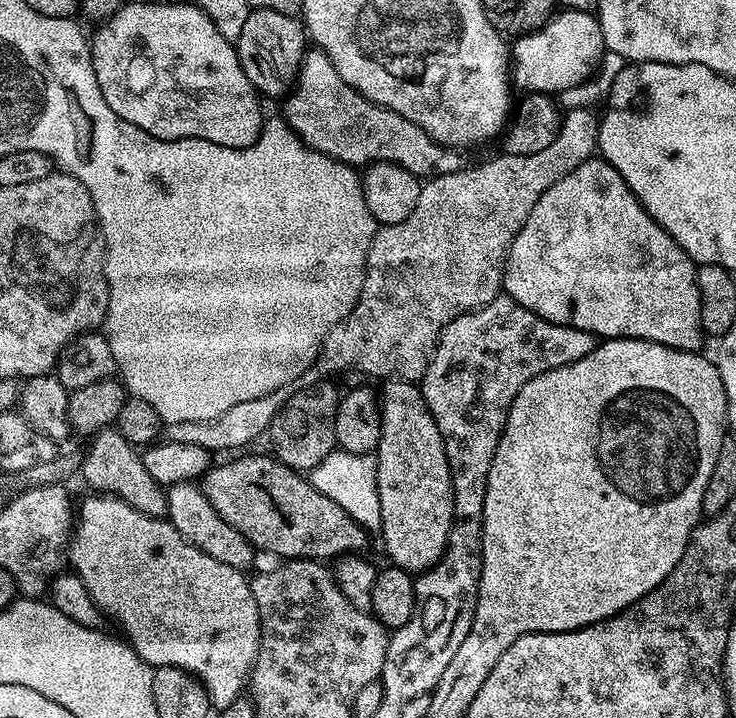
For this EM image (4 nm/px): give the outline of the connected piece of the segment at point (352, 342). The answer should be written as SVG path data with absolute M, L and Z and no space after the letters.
M572 108L569 112L567 109L563 113L554 142L550 142L546 150L521 156L499 154L493 160L484 160L473 168L465 166L450 174L431 177L421 187L418 206L410 210L410 218L377 227L368 251L368 267L364 270L364 285L358 302L354 310L350 310L350 314L342 318L342 322L338 322L328 331L320 347L320 356L313 367L294 382L270 394L262 394L262 398L238 402L238 406L226 410L226 414L218 414L218 418L213 420L167 425L167 439L179 444L202 446L213 454L235 453L237 450L247 449L244 448L247 444L254 443L260 435L263 437L267 433L278 410L282 410L289 398L303 388L321 383L322 378L332 378L332 375L335 377L348 370L362 370L370 378L380 376L379 378L389 380L421 380L440 340L441 330L454 318L486 306L501 295L504 262L508 259L508 251L514 238L522 230L526 218L530 218L534 202L538 202L538 198L542 198L542 194L546 194L546 190L550 190L554 182L566 178L566 174L582 166L582 162L593 159L599 138L600 121L597 113L592 113L588 108Z

